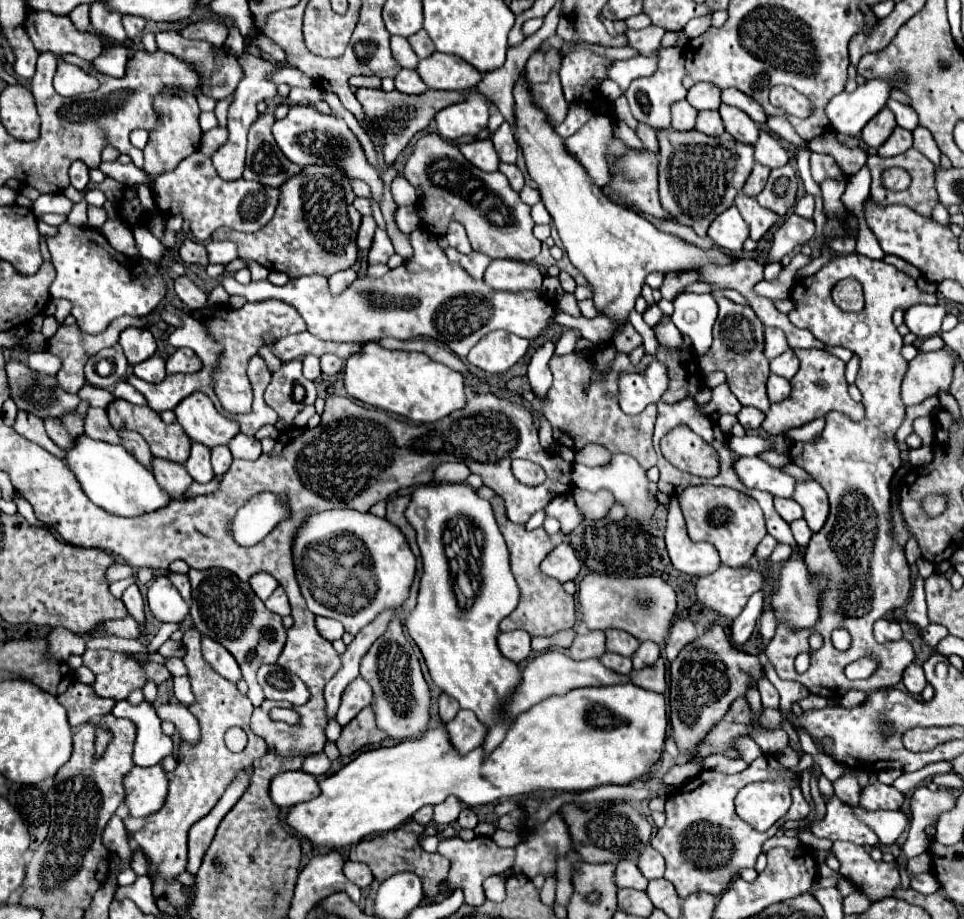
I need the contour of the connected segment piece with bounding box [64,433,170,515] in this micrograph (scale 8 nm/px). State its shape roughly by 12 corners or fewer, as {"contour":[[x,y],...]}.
{"contour":[[84,433],[64,463],[111,514],[170,503],[122,445]]}

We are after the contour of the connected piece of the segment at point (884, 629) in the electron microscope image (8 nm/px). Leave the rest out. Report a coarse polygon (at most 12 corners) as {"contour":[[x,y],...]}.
{"contour":[[888,619],[874,623],[878,643],[898,641],[900,625]]}

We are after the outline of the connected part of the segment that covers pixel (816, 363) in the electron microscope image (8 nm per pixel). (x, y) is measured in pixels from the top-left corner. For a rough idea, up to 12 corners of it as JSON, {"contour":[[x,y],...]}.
{"contour":[[794,349],[792,393],[774,403],[768,435],[828,411],[864,419],[852,401],[846,363],[822,349]]}

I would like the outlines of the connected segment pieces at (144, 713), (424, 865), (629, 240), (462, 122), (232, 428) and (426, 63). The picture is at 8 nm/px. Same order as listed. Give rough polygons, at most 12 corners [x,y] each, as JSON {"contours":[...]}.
{"contours":[[[116,701],[112,715],[130,719],[138,729],[134,765],[148,767],[172,753],[156,709]],[[408,821],[386,835],[350,847],[378,883],[400,871],[420,877],[424,897],[442,893],[450,863],[426,853]],[[514,85],[516,139],[598,313],[648,273],[730,265],[612,203]],[[470,93],[442,109],[436,127],[446,141],[488,125],[488,99]],[[192,393],[174,413],[192,441],[210,449],[238,433],[210,397]],[[440,51],[416,71],[430,89],[470,91],[482,79],[464,59]]]}

